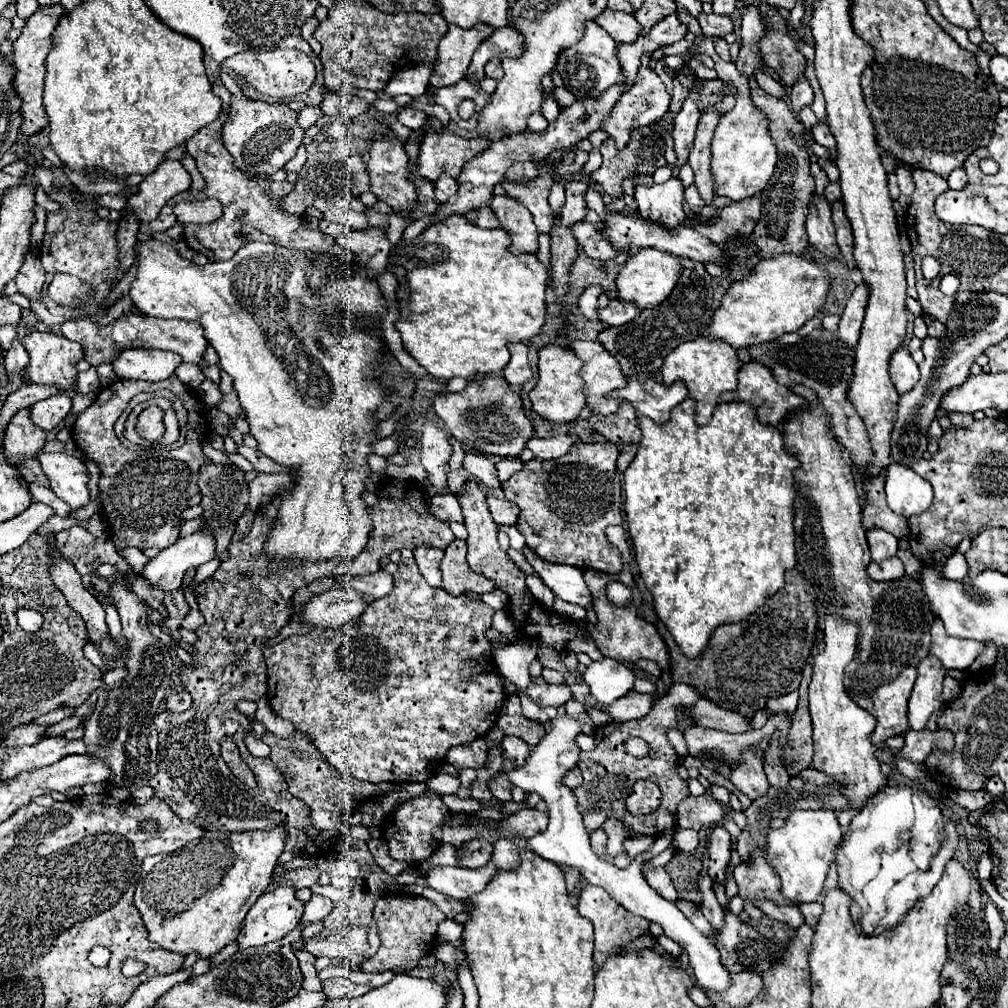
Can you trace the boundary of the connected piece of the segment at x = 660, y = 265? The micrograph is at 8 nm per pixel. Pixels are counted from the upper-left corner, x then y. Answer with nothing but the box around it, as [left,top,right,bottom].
[617,248,683,308]

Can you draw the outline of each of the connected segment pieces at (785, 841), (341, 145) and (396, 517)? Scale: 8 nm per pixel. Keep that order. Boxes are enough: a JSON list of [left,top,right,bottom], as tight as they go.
[[765,810,843,902],[279,138,369,230],[345,480,455,574]]

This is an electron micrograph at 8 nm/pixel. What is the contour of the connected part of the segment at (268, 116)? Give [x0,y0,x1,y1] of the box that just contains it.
[221,72,303,174]

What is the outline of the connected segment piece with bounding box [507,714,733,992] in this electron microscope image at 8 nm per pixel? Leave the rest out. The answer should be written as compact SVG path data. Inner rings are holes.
M569 714L557 716L555 720L551 720L551 730L543 736L543 740L535 748L531 748L527 762L521 768L517 768L517 770L507 774L509 780L515 786L523 788L525 792L537 792L541 796L541 800L547 804L547 808L549 808L549 826L547 826L547 830L543 834L539 834L539 836L533 836L527 842L529 844L527 848L531 848L535 854L539 854L545 860L577 868L581 872L583 880L587 880L587 884L595 884L595 886L605 888L629 912L633 912L637 916L643 916L643 918L647 918L651 922L661 924L665 936L669 936L671 940L679 942L683 946L683 950L687 952L689 964L693 968L695 978L697 978L697 986L705 988L705 990L713 990L713 992L725 992L727 988L731 988L733 980L731 980L731 974L727 972L727 968L721 964L719 950L715 948L715 944L709 938L705 938L683 916L683 912L673 902L661 898L655 890L649 888L649 884L645 882L645 878L641 874L639 858L635 860L635 864L631 864L629 868L621 870L621 868L615 868L615 864L607 862L605 858L597 856L591 850L589 834L587 834L587 830L583 826L583 818L581 818L581 812L577 808L577 798L575 798L573 790L563 784L565 774L569 770L573 770L577 766L577 762L579 762L581 750L579 750L575 738L581 736L581 734L583 734L583 724L581 724L579 718L573 718Z

